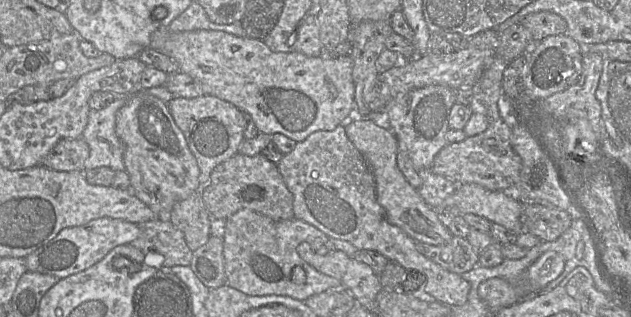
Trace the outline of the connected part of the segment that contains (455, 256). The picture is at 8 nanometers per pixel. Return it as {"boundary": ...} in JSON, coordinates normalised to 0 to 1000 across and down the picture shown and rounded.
{"boundary":[[[718,744],[707,773],[689,776],[659,760],[661,789],[707,852],[732,868],[758,836],[761,795],[740,757]]]}

